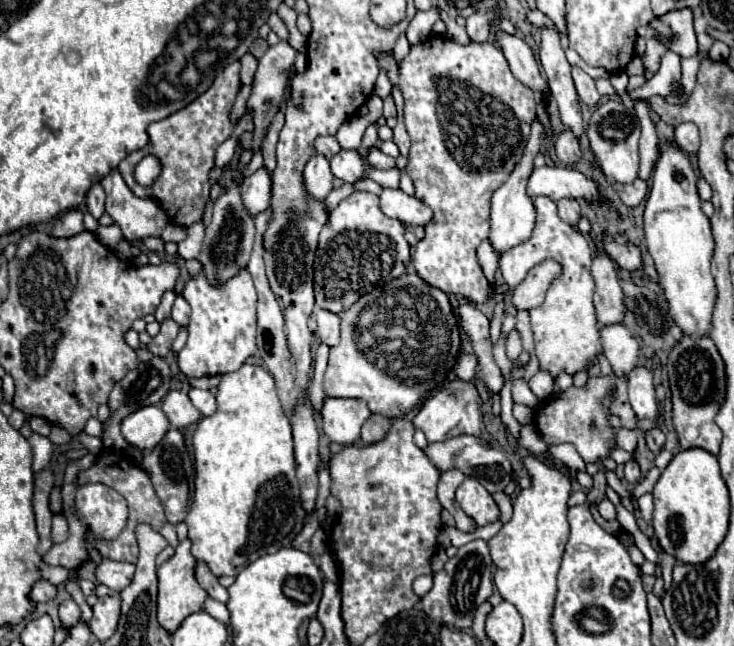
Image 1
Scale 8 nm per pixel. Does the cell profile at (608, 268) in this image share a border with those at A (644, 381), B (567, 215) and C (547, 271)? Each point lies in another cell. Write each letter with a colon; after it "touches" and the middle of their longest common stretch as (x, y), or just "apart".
A: apart
B: apart
C: apart

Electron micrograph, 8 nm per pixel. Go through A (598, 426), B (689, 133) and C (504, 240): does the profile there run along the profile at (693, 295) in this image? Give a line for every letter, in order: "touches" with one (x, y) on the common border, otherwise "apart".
A: apart
B: touches (680, 149)
C: apart

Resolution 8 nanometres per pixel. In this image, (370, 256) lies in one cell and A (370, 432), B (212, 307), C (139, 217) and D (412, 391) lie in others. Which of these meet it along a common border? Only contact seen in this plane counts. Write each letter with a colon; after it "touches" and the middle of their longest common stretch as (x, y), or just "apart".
A: apart
B: apart
C: apart
D: touches (372, 291)

